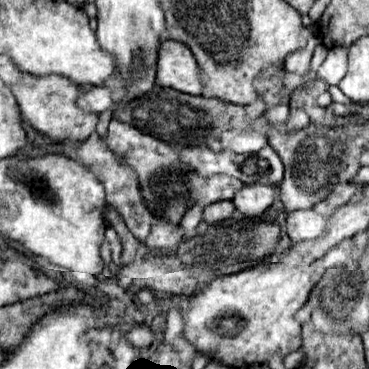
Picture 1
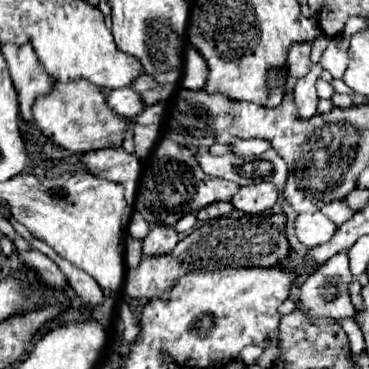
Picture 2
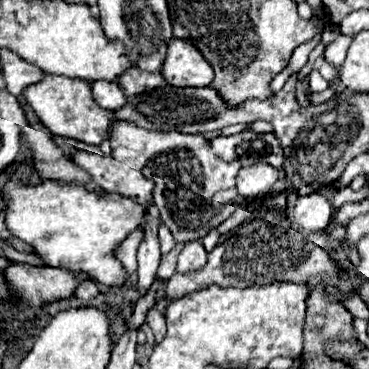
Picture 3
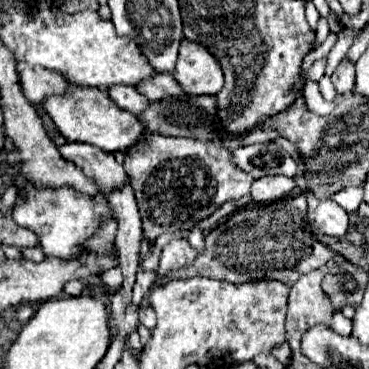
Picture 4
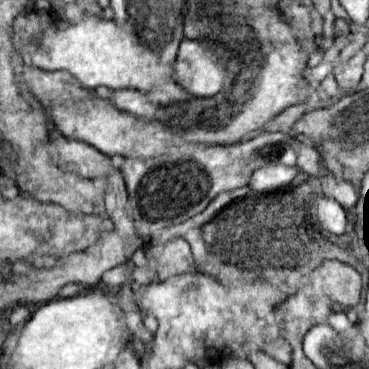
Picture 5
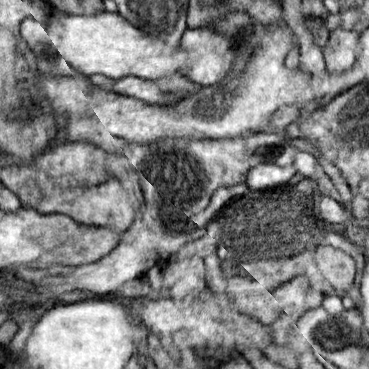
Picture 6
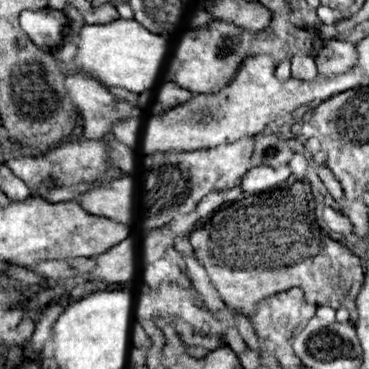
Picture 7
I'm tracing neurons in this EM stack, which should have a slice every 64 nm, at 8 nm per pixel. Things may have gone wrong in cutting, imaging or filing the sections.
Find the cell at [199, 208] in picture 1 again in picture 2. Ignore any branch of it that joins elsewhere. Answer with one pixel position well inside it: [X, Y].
[186, 222]

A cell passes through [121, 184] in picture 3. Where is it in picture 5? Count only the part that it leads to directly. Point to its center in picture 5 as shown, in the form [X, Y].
[88, 161]

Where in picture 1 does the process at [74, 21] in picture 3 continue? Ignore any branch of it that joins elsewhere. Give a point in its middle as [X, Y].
[43, 34]

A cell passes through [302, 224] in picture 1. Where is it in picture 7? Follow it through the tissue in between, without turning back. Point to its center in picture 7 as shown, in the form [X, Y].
[334, 220]

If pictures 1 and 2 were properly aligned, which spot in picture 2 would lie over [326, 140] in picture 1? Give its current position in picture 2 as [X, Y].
[334, 134]

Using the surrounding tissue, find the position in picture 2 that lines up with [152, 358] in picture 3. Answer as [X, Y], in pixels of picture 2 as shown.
[125, 359]

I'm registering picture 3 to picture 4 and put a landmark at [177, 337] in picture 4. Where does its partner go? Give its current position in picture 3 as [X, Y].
[188, 347]

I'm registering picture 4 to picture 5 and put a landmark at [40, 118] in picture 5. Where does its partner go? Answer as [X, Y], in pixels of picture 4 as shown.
[42, 120]

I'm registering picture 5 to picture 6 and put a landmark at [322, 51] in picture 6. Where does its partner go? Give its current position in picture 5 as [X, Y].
[332, 65]

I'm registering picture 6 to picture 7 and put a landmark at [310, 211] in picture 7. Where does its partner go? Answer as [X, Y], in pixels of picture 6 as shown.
[315, 204]

